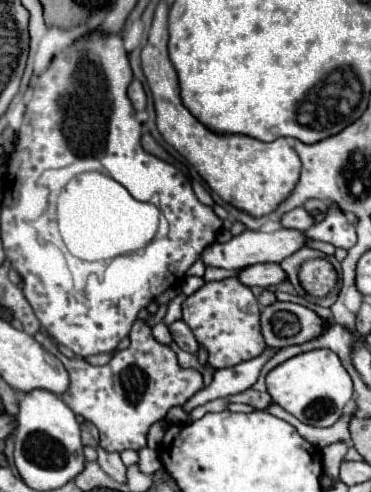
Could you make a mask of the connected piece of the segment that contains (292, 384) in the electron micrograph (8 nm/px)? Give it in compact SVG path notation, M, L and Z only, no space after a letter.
M312 350L298 354L266 376L268 394L286 412L296 416L300 422L310 426L332 426L342 416L342 406L352 398L352 380L338 356L330 350Z

